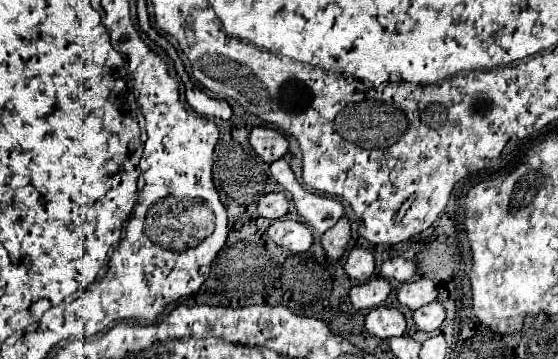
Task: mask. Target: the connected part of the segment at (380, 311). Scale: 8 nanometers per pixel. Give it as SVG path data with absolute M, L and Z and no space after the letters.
M382 305L366 315L366 329L370 335L376 335L380 339L392 339L404 335L406 319L398 309Z

